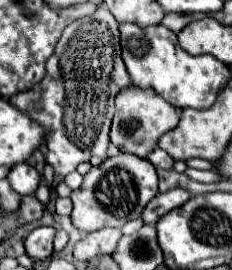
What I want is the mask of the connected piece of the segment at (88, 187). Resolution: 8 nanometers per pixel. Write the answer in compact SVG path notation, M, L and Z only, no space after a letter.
M118 153L116 157L108 157L102 165L92 167L84 177L82 187L72 191L72 223L86 233L102 227L122 227L130 219L136 219L156 193L156 167L148 159L140 159L130 153Z

